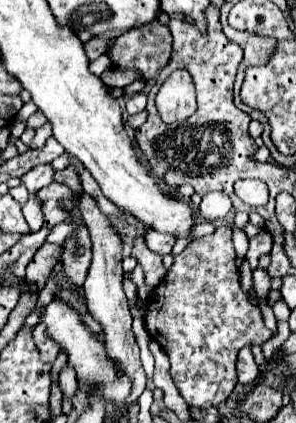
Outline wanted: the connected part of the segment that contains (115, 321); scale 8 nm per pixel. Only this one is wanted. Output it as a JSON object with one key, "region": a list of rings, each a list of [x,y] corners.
{"region":[[[81,193],[77,205],[83,213],[83,219],[87,223],[87,229],[91,231],[91,241],[93,241],[93,261],[91,261],[87,279],[83,283],[87,307],[89,307],[91,317],[103,327],[107,351],[113,353],[115,361],[123,361],[123,369],[127,369],[127,373],[131,373],[131,379],[133,379],[133,385],[135,385],[135,389],[131,391],[131,397],[139,399],[139,395],[145,389],[147,375],[145,375],[145,369],[143,369],[141,359],[139,359],[139,345],[137,345],[135,335],[131,331],[133,317],[131,317],[131,311],[129,311],[129,301],[127,301],[125,291],[123,291],[123,283],[121,283],[123,281],[121,239],[119,239],[119,235],[115,235],[115,231],[111,229],[107,217],[99,211],[99,207],[95,205],[95,201],[89,195]]]}

